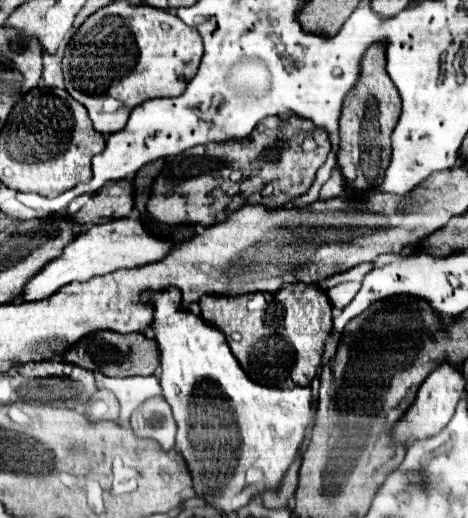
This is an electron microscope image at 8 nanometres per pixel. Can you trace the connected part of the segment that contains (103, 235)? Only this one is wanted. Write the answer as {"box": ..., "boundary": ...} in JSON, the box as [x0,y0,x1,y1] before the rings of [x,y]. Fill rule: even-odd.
{"box":[20,218,174,302],"boundary":[[[120,218],[120,220],[106,222],[106,224],[90,226],[88,230],[78,232],[76,238],[68,246],[64,246],[58,258],[50,260],[46,268],[36,272],[24,284],[20,298],[28,302],[44,300],[52,296],[54,292],[58,292],[58,288],[62,288],[64,284],[86,282],[92,276],[104,276],[120,268],[138,268],[142,264],[152,264],[154,260],[162,260],[162,256],[166,256],[166,252],[170,252],[172,248],[174,248],[172,242],[160,240],[152,236],[150,232],[146,232],[144,224],[138,218]]]}

